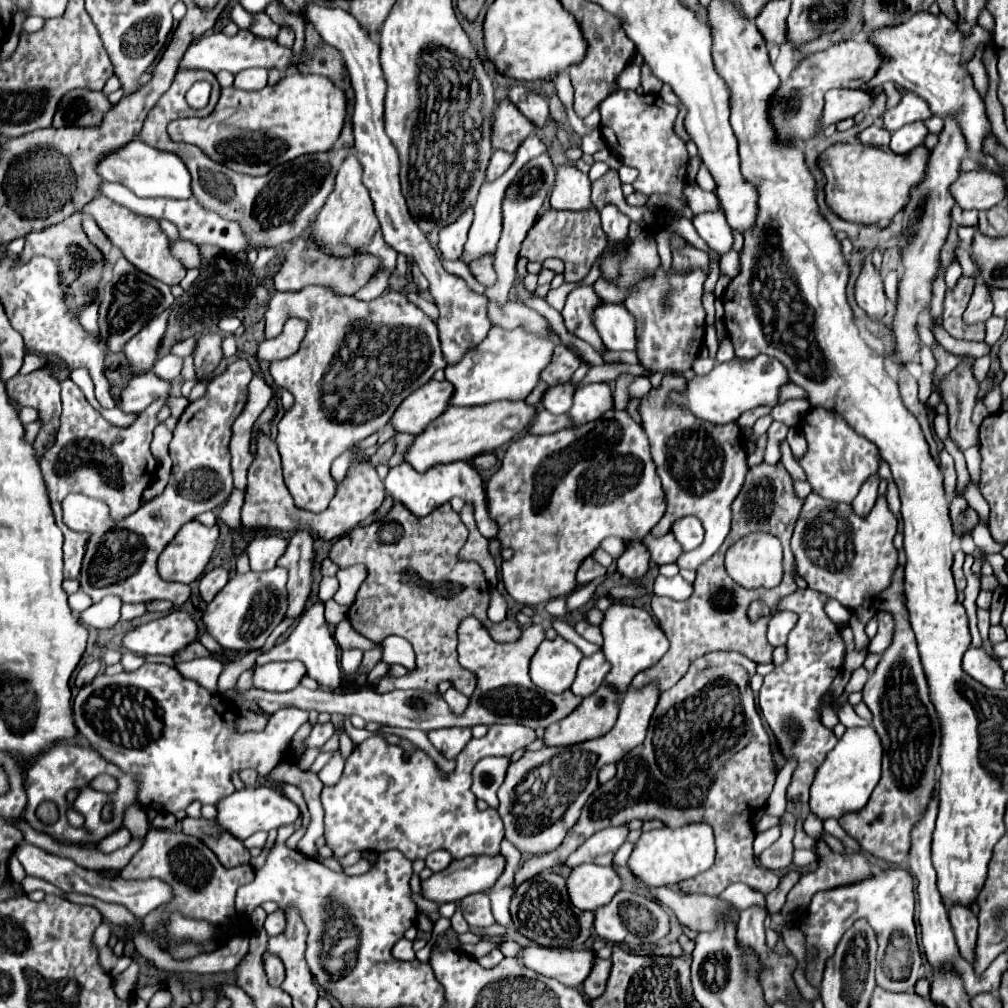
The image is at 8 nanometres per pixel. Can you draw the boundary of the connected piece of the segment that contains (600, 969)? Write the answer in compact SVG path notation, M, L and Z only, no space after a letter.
M596 958L590 976L584 980L584 994L586 994L588 998L598 998L598 996L602 996L602 992L604 992L604 988L606 988L606 980L608 980L608 976L610 976L610 968L612 968L612 962L610 962L610 960Z

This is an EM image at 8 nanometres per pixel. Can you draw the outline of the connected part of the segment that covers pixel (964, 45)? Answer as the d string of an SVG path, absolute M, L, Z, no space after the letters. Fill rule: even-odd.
M916 12L910 20L906 20L906 24L880 28L878 32L868 32L868 40L874 42L874 46L878 46L878 50L882 52L882 58L884 58L882 68L872 78L870 86L882 86L886 80L892 80L898 86L902 86L904 90L910 90L910 92L918 94L920 98L924 98L928 102L932 114L936 114L940 118L962 110L960 128L962 128L962 134L966 136L968 152L974 154L984 168L998 172L996 162L988 156L982 156L982 152L980 152L982 140L990 132L990 122L984 112L984 102L978 96L978 92L974 90L972 78L966 70L966 62L974 56L976 46L980 42L984 42L984 44L988 42L988 32L982 26L978 26L972 30L970 38L964 38L958 32L956 24L942 12L940 14Z

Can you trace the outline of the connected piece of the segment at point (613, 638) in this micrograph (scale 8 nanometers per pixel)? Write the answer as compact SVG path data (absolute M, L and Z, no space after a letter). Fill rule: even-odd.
M612 602L608 606L608 610L604 610L604 620L600 624L600 630L604 636L604 646L602 646L604 656L612 664L612 670L606 676L606 682L616 686L620 692L622 692L622 688L626 690L630 686L632 678L638 672L660 662L660 658L668 650L668 640L666 640L664 632L658 628L658 624L654 622L654 618L646 610L636 608L636 606Z

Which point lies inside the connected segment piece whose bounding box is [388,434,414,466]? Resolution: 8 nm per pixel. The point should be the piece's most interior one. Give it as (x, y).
(403, 441)

